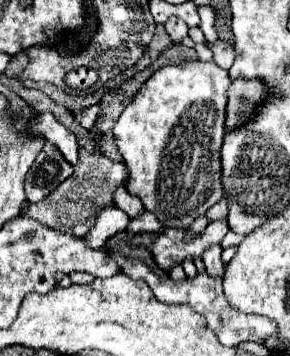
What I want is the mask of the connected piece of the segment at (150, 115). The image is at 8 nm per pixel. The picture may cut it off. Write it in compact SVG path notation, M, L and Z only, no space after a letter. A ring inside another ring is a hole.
M194 61L194 63L180 63L180 65L170 65L170 67L162 67L158 69L144 85L142 89L134 95L132 103L124 109L124 113L120 115L120 119L114 125L114 141L116 147L120 151L120 155L124 157L124 163L128 167L128 179L126 179L126 191L130 195L136 195L142 203L144 209L154 213L158 217L158 221L164 227L176 227L176 229L186 229L188 225L192 225L194 219L202 217L216 201L220 201L224 197L222 191L222 165L220 165L220 147L222 147L222 139L224 139L224 111L226 111L226 89L230 85L230 77L228 71L218 67L216 63L204 63L204 61Z

